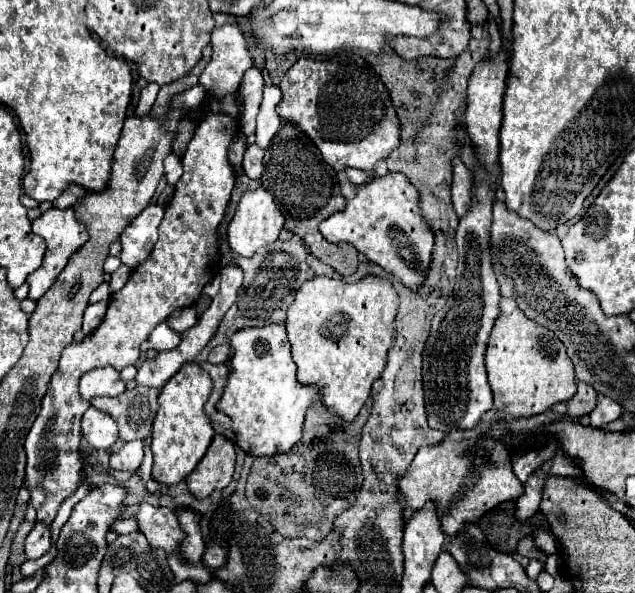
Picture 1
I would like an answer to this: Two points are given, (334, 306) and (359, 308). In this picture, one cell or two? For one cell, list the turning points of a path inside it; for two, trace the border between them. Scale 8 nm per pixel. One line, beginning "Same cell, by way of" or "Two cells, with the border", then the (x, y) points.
Same cell, by way of (347, 306)

